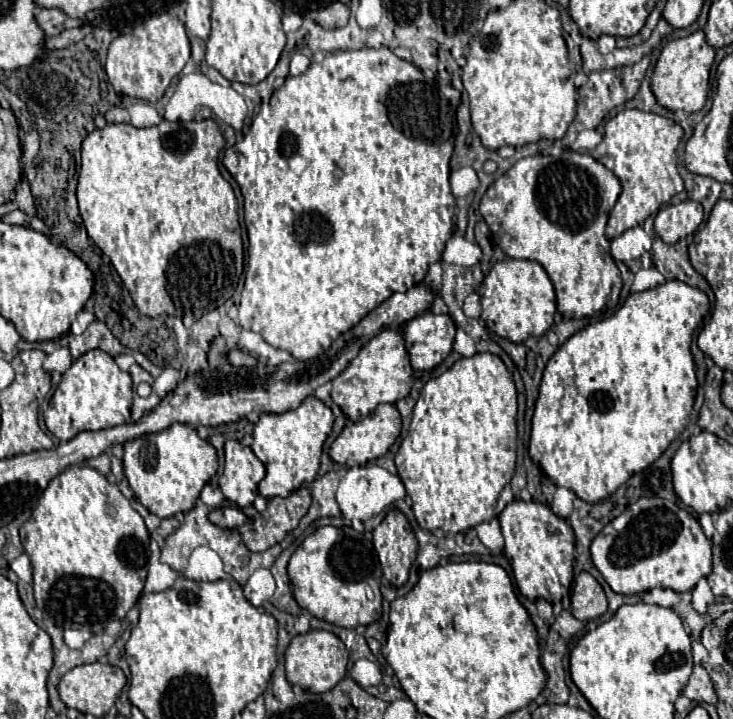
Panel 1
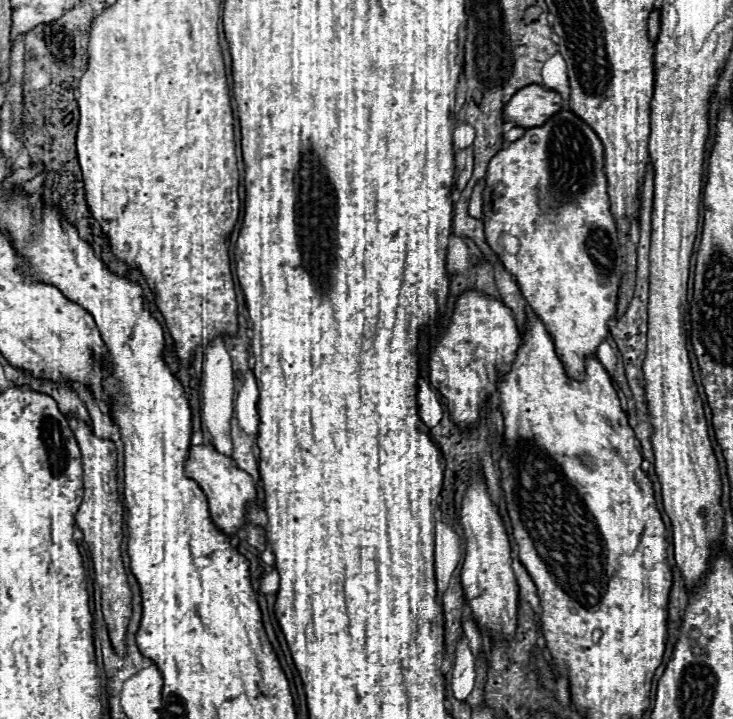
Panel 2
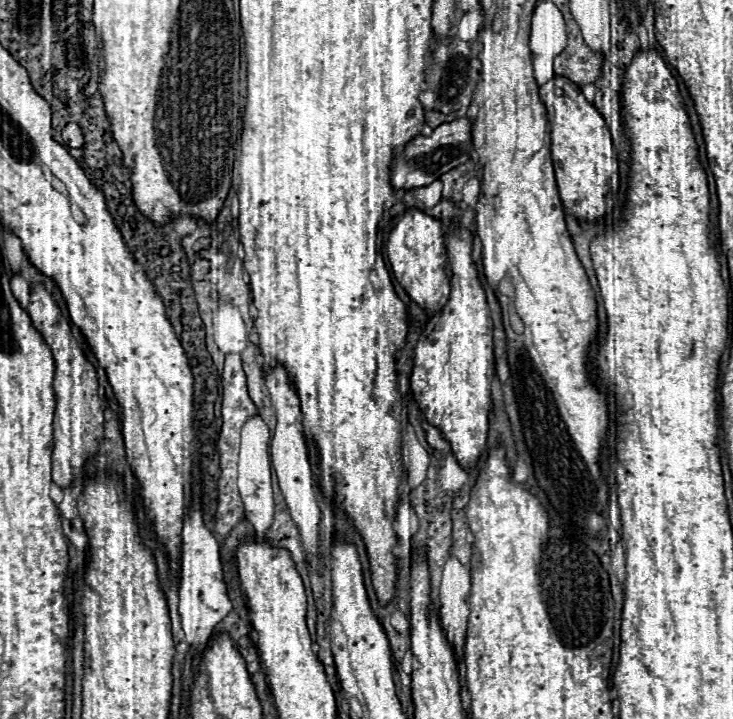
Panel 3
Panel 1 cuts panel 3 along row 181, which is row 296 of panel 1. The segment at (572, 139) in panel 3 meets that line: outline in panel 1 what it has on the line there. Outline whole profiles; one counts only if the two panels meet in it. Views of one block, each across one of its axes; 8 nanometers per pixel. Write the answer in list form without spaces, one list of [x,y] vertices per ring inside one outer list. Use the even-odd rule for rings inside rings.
[[[574,150],[564,152],[558,158],[538,154],[518,160],[486,190],[480,202],[480,214],[492,232],[492,240],[506,256],[536,260],[542,264],[554,284],[556,306],[564,318],[592,318],[606,308],[612,292],[612,280],[620,280],[620,272],[610,256],[610,242],[604,236],[608,214],[618,196],[618,178],[590,154],[578,154]]]

